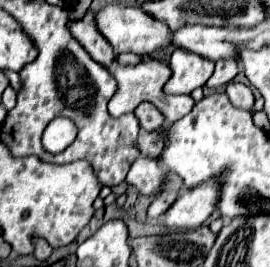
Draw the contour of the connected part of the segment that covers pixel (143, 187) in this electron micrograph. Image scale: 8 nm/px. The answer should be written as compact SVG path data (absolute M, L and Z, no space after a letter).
M137 156L127 172L127 184L135 186L141 194L153 196L165 180L165 172L155 160L149 160L147 156Z

